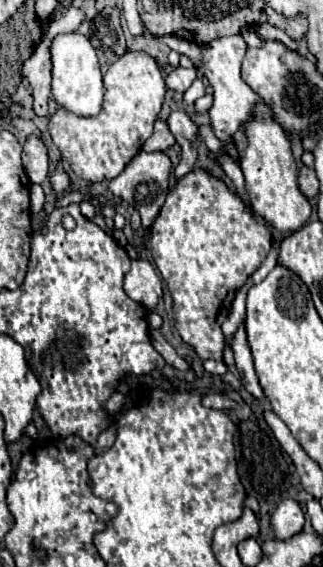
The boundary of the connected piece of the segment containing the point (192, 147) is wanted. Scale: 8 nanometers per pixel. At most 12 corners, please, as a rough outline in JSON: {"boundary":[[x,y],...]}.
{"boundary":[[174,111],[168,127],[182,147],[182,177],[194,169],[198,157],[198,125],[186,111]]}

